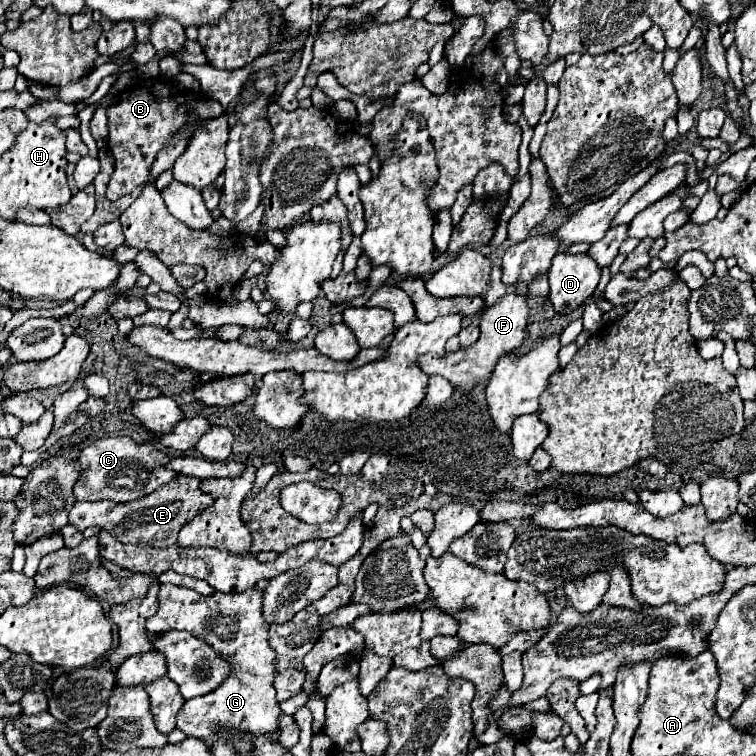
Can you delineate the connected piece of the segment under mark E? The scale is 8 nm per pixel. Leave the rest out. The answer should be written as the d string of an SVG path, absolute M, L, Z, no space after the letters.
M176 475L176 479L158 487L158 491L154 491L138 501L76 503L70 511L70 525L80 527L80 531L84 531L90 525L100 525L108 533L112 533L120 543L146 543L150 547L170 547L176 543L178 531L194 515L204 511L210 503L212 503L212 499L208 495L202 495L202 491L200 491L200 479L194 479L190 475Z

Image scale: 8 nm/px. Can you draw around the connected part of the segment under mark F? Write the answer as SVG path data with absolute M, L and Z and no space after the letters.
M504 295L498 299L492 307L488 307L480 319L480 339L456 353L444 353L442 357L436 355L420 355L418 357L418 367L426 375L444 375L446 379L452 381L454 387L458 389L472 389L476 383L486 381L496 365L496 361L506 355L516 351L526 335L526 325L528 325L528 303L526 295Z

